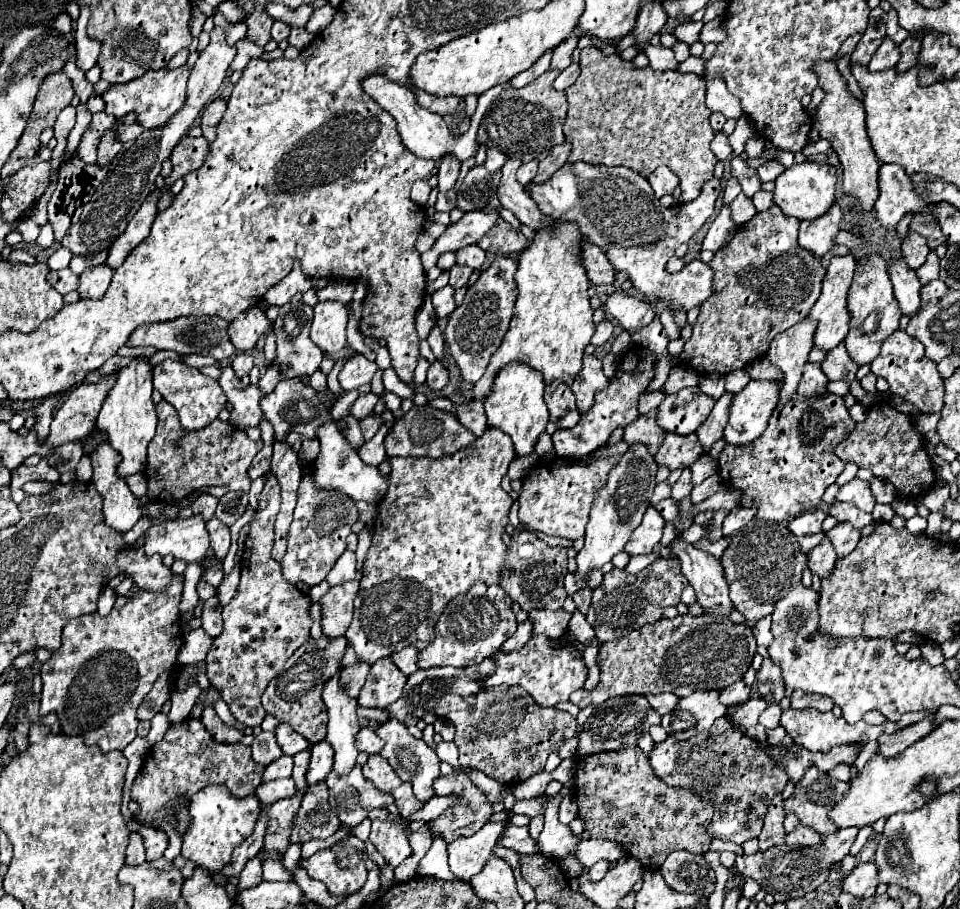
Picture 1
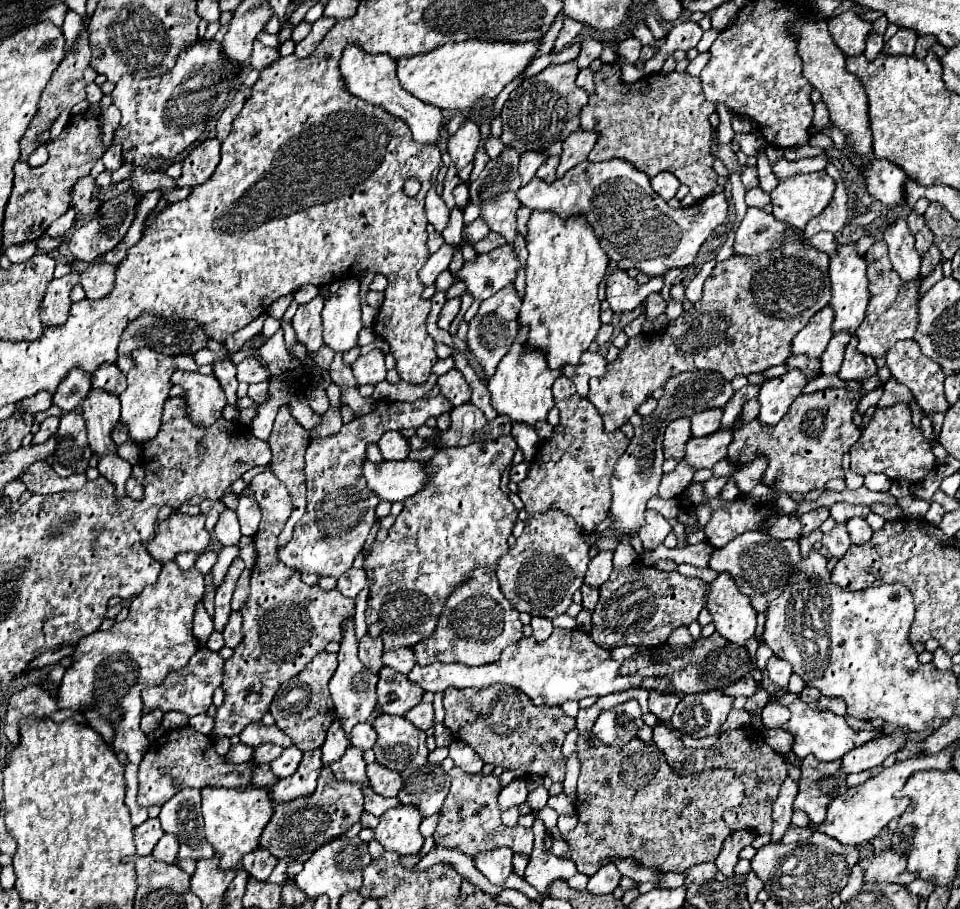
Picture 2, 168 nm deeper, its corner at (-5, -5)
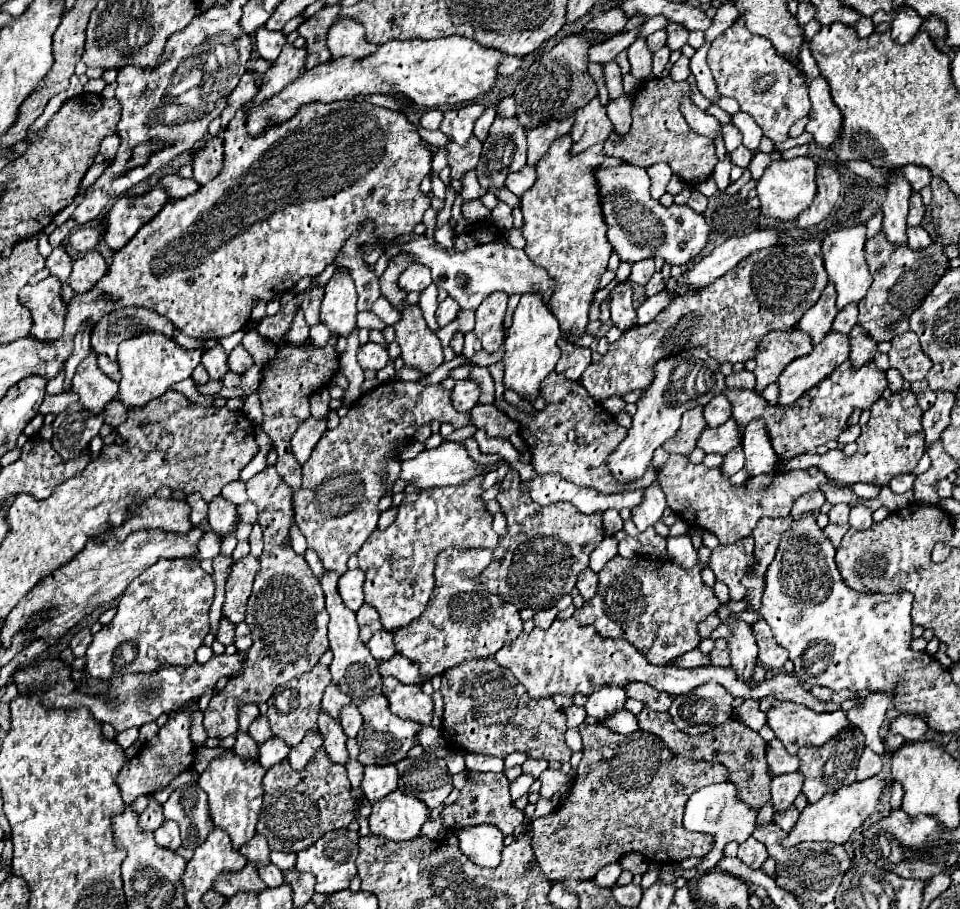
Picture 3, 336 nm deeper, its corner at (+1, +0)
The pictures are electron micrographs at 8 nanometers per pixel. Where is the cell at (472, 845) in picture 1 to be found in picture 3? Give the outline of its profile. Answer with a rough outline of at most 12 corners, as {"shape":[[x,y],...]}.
{"shape":[[522,773],[510,783],[512,799],[528,793],[534,777]]}

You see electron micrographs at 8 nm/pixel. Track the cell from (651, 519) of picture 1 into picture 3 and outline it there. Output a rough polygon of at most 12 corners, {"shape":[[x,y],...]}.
{"shape":[[656,481],[644,489],[642,505],[632,509],[640,531],[660,521],[666,495]]}

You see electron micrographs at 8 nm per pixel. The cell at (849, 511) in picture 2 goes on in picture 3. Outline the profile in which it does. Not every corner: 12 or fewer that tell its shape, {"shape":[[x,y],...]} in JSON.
{"shape":[[822,483],[818,489],[832,505],[854,505],[850,487]]}

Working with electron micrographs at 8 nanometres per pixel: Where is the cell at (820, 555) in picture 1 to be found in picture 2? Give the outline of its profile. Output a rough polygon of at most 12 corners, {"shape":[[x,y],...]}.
{"shape":[[844,524],[824,534],[822,546],[840,560],[850,548]]}

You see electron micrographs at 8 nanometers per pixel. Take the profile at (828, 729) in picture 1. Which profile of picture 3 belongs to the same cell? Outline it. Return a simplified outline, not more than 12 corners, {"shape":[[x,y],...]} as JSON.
{"shape":[[774,701],[768,725],[790,755],[824,745],[848,725],[844,711],[816,713]]}

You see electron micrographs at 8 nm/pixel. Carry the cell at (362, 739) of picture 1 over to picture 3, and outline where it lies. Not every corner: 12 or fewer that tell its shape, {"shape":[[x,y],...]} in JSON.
{"shape":[[344,705],[340,725],[348,737],[362,729],[356,705]]}

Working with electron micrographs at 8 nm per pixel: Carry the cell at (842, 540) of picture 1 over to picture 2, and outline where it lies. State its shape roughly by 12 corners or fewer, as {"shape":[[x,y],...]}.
{"shape":[[864,518],[846,522],[850,542],[864,544],[872,538],[872,530]]}

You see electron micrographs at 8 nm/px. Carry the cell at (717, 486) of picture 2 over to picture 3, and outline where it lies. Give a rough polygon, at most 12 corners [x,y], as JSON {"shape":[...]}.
{"shape":[[742,447],[728,451],[722,463],[726,475],[744,467]]}

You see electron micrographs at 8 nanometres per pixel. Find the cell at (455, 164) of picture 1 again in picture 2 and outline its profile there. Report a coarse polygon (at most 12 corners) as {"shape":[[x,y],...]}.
{"shape":[[470,120],[450,136],[456,172],[472,162],[480,128]]}

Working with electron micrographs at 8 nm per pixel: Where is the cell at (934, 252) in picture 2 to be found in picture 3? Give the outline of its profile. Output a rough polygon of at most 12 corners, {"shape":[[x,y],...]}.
{"shape":[[920,225],[908,227],[908,245],[924,249],[932,243],[930,235]]}

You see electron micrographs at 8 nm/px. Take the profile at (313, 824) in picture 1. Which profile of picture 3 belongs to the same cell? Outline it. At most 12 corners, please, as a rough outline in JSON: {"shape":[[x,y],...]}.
{"shape":[[320,747],[302,771],[264,775],[256,831],[298,853],[348,827],[344,765]]}

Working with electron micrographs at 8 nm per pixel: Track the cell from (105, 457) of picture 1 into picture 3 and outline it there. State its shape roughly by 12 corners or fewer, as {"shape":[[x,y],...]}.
{"shape":[[90,355],[72,377],[72,391],[94,415],[118,393]]}

